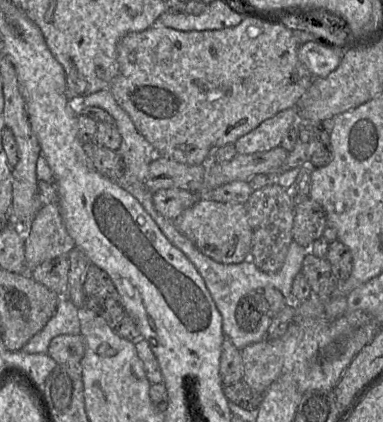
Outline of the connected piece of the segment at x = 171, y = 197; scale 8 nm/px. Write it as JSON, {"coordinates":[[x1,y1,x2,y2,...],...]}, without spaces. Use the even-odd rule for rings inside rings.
{"coordinates":[[179,188,160,189,154,192,153,203,161,215,173,221,204,195]]}

